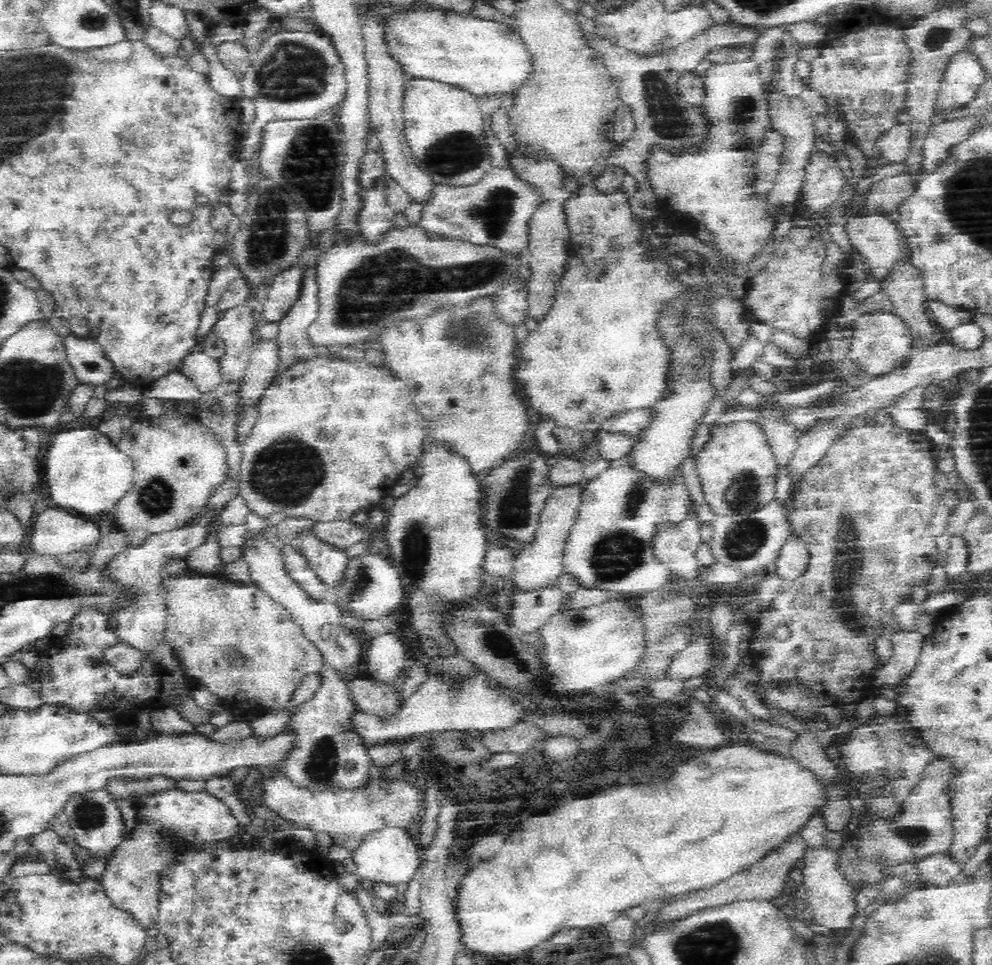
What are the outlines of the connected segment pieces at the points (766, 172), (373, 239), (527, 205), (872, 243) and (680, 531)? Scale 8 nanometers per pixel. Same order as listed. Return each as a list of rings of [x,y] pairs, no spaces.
[[[768,130],[762,136],[762,144],[756,152],[754,195],[765,196],[775,186],[776,173],[780,167],[780,156],[784,148],[784,138],[775,130]]]
[[[379,179],[376,184],[363,192],[362,210],[359,214],[359,236],[365,244],[376,246],[394,229],[397,212],[387,205],[386,179]]]
[[[492,166],[483,175],[476,184],[434,183],[432,196],[422,204],[417,228],[430,238],[496,246],[526,258],[528,221],[540,203],[538,191],[516,179],[516,175],[508,167]]]
[[[880,213],[852,218],[845,226],[849,242],[863,255],[868,267],[894,267],[904,256],[901,230],[895,218]]]
[[[696,516],[671,526],[662,524],[654,540],[654,554],[664,563],[679,579],[687,582],[698,582],[698,559],[696,552],[703,543],[700,522]]]

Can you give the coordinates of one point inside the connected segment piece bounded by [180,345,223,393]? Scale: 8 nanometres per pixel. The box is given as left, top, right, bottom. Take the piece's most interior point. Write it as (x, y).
(204, 370)

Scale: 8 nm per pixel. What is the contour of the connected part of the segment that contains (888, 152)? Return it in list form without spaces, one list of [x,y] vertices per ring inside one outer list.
[[[902,123],[892,126],[874,142],[874,147],[880,153],[879,159],[888,163],[904,162],[910,154],[910,126]]]

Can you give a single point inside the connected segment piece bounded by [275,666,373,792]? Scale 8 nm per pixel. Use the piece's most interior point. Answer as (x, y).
(327, 756)

